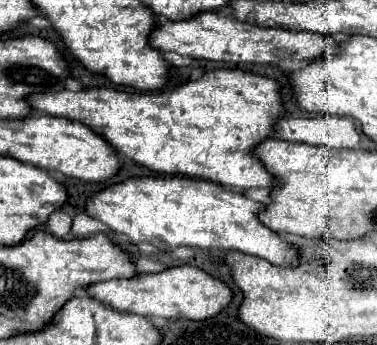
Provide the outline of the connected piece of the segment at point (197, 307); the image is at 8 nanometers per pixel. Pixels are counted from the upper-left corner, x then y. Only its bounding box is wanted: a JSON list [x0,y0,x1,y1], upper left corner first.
[86,265,234,321]

